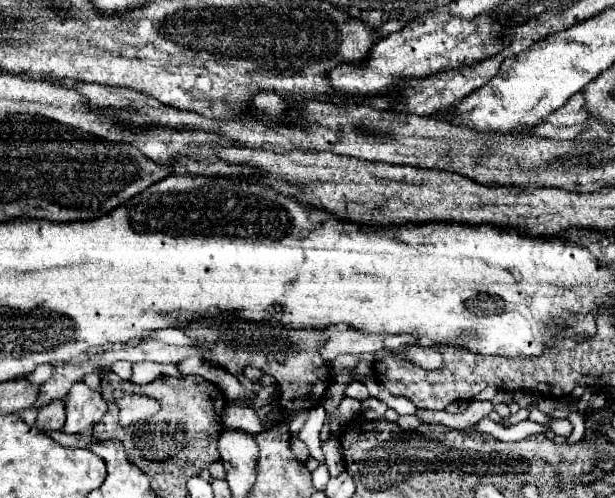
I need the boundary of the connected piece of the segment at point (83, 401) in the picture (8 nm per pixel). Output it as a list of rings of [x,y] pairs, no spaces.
[[[85,382],[73,384],[67,400],[67,422],[63,426],[65,434],[89,434],[89,430],[103,418],[107,412],[107,402],[99,390],[91,390]]]

